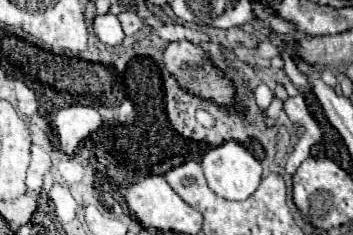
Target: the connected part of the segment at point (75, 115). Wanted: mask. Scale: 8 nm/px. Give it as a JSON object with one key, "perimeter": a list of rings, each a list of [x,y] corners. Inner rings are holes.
{"perimeter":[[[72,105],[64,107],[54,117],[60,149],[66,155],[74,155],[76,147],[102,125],[102,117],[94,107]]]}

